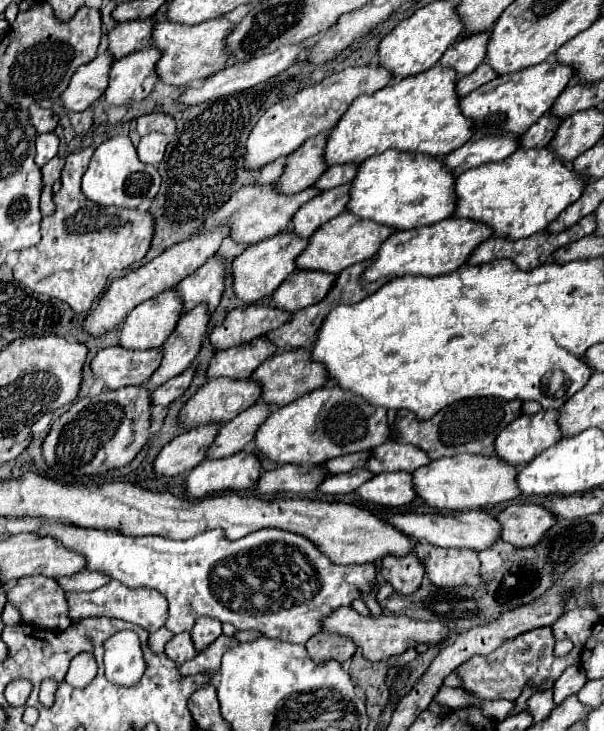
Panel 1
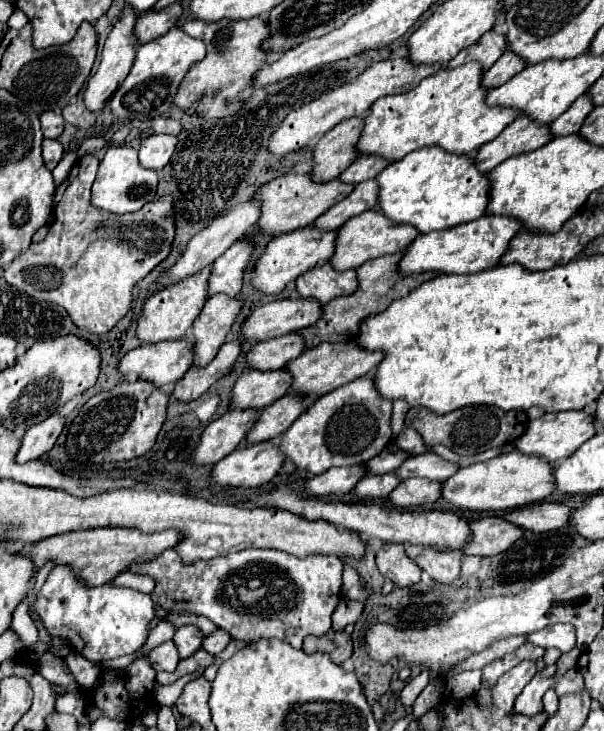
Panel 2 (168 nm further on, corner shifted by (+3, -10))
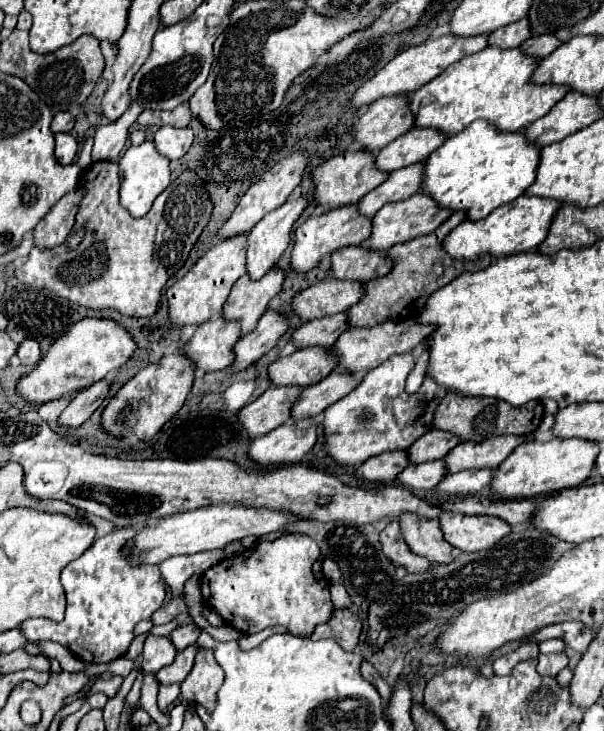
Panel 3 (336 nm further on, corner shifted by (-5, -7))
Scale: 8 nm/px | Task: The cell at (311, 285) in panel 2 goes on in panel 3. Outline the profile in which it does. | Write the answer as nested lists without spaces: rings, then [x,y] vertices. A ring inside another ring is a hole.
[[[346,247],[332,255],[330,275],[340,281],[366,283],[388,273],[388,259],[364,247]]]

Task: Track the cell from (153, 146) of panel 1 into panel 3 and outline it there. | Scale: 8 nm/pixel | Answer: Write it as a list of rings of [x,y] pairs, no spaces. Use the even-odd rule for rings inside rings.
[[[160,127],[154,135],[154,145],[158,149],[160,155],[168,157],[170,161],[174,159],[180,159],[192,145],[194,141],[194,135],[192,135],[192,129],[186,127],[186,129],[176,129],[176,127]]]

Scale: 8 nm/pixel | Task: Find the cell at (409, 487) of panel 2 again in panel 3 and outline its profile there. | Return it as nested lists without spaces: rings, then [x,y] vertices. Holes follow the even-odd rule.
[[[468,469],[442,477],[436,489],[448,495],[474,495],[488,487],[488,479],[492,479],[492,469]]]

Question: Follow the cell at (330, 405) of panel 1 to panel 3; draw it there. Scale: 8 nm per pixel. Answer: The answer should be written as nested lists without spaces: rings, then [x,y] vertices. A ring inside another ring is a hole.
[[[410,353],[396,355],[366,373],[354,391],[324,411],[324,451],[334,463],[346,467],[360,465],[372,455],[406,449],[416,441],[416,437],[432,429],[436,403],[440,403],[446,391],[440,391],[432,379],[424,379],[424,385],[416,391],[416,395],[408,395],[404,391],[404,381],[412,367],[414,361]]]

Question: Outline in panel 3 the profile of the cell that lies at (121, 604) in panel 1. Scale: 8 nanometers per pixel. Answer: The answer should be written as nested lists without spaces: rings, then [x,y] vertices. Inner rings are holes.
[[[114,529],[68,563],[60,575],[66,596],[64,621],[28,619],[20,625],[24,635],[30,641],[56,641],[86,663],[108,663],[122,657],[134,639],[134,627],[142,619],[150,619],[166,597],[158,567],[130,567],[126,557],[120,555],[120,547],[134,533],[134,529]]]

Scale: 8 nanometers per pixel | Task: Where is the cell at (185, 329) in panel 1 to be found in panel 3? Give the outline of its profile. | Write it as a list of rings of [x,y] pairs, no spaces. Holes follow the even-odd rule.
[[[270,269],[258,281],[240,277],[222,307],[222,317],[226,321],[238,321],[240,335],[246,335],[252,331],[252,327],[256,327],[260,315],[266,311],[268,301],[280,291],[282,281],[284,273],[278,269]]]

